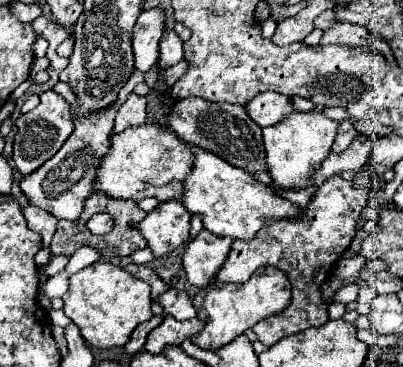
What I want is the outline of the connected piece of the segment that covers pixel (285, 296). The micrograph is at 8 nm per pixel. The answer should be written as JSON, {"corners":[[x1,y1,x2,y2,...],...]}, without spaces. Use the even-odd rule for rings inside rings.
{"corners":[[261,268,257,270,243,288,231,288,221,282,211,282,209,286,201,288,195,298,193,306,197,308,197,316,205,324,199,334,191,338,193,344,205,350,217,350,225,344,229,344,233,338,241,336,247,328,253,328,259,320,269,318,273,314,283,312,291,302,291,284,287,276,277,268]]}

